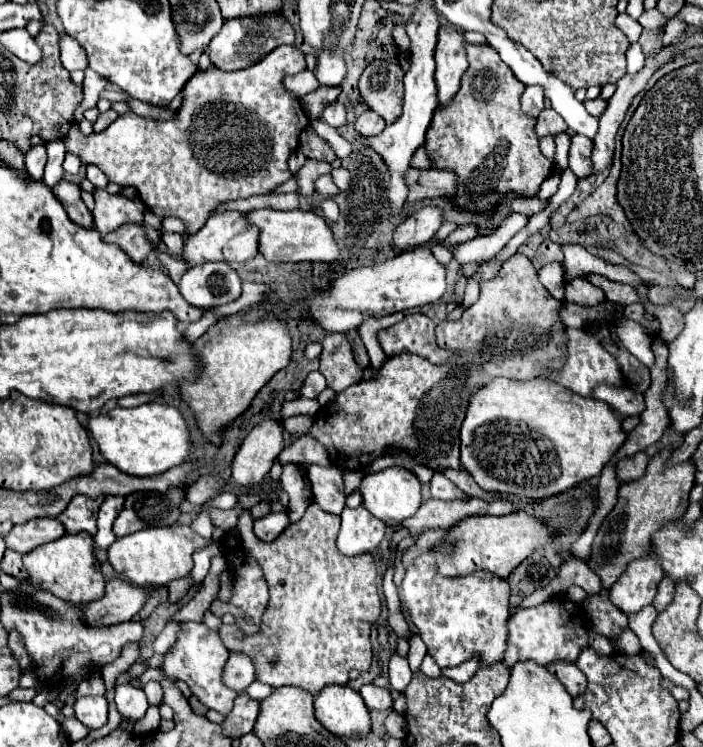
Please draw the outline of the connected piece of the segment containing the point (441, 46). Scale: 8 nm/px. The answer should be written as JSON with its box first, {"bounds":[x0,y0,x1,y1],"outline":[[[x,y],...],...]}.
{"bounds":[434,27,468,105],"outline":[[[440,27],[438,45],[434,53],[440,105],[448,105],[454,93],[460,89],[460,77],[468,69],[464,45],[466,41],[462,31],[458,31],[456,27]]]}

